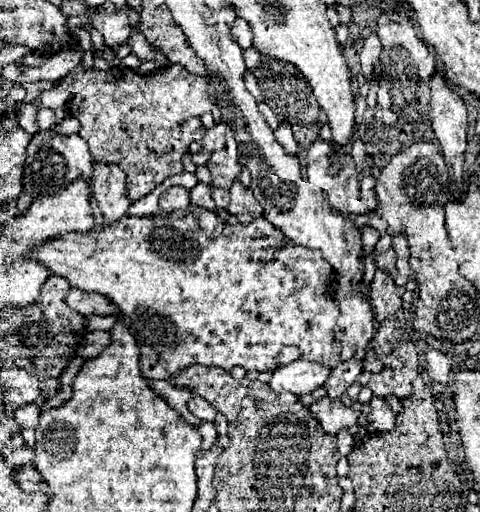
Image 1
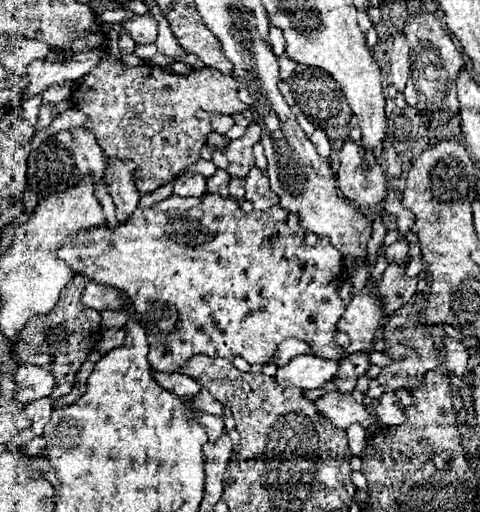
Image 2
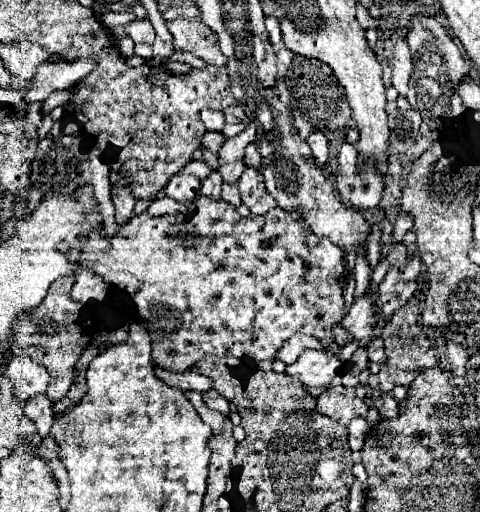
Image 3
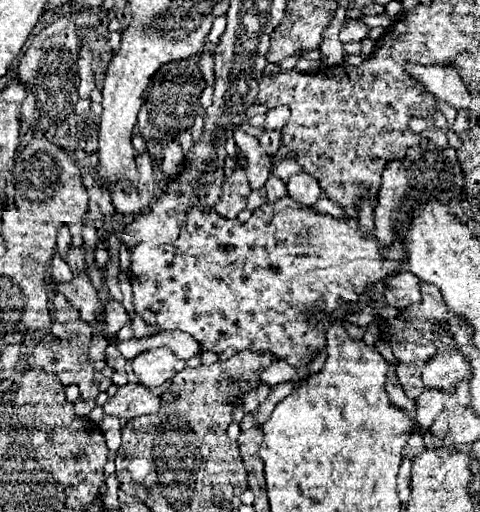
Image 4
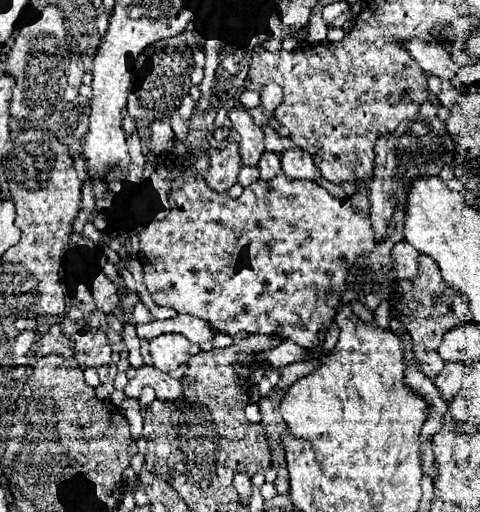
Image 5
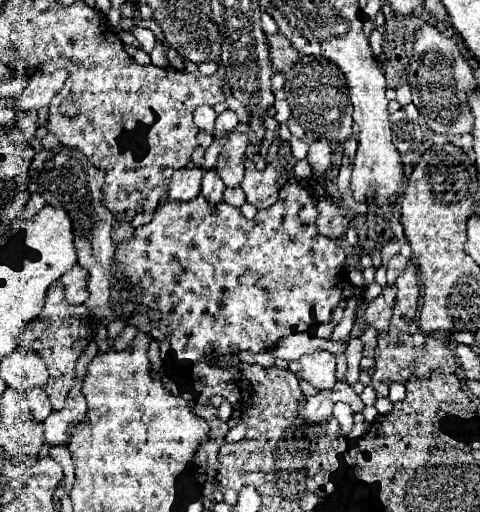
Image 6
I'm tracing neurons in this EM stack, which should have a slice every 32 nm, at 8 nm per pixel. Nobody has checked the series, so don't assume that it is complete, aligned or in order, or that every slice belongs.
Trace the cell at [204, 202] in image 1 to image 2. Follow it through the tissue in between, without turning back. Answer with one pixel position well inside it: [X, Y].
[218, 183]

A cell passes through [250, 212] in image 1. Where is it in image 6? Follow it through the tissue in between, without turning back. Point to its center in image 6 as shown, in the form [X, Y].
[261, 187]

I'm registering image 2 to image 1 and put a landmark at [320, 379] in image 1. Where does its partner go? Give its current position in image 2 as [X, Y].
[327, 374]

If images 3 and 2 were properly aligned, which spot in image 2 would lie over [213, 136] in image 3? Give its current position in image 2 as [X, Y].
[220, 135]

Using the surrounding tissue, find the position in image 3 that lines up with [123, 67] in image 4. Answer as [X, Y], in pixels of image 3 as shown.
[365, 65]

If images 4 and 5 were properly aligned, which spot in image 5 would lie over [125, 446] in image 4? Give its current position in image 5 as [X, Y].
[147, 430]

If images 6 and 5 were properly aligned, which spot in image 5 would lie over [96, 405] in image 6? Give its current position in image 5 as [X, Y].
[392, 380]

